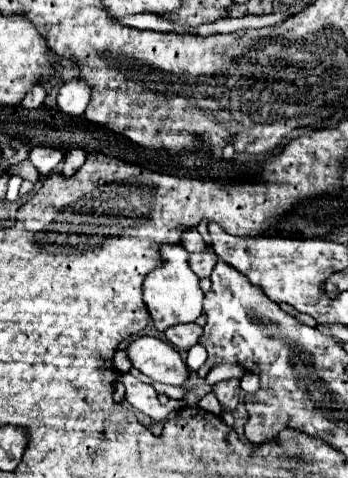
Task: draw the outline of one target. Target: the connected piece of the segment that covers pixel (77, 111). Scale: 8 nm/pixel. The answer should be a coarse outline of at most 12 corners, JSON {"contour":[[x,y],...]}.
{"contour":[[70,79],[60,87],[62,113],[80,117],[90,103],[90,85]]}

